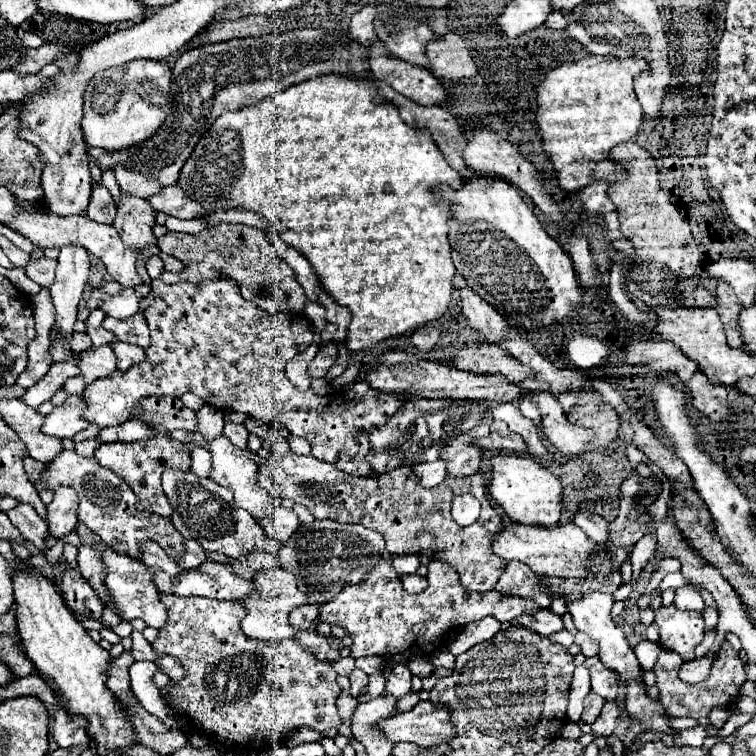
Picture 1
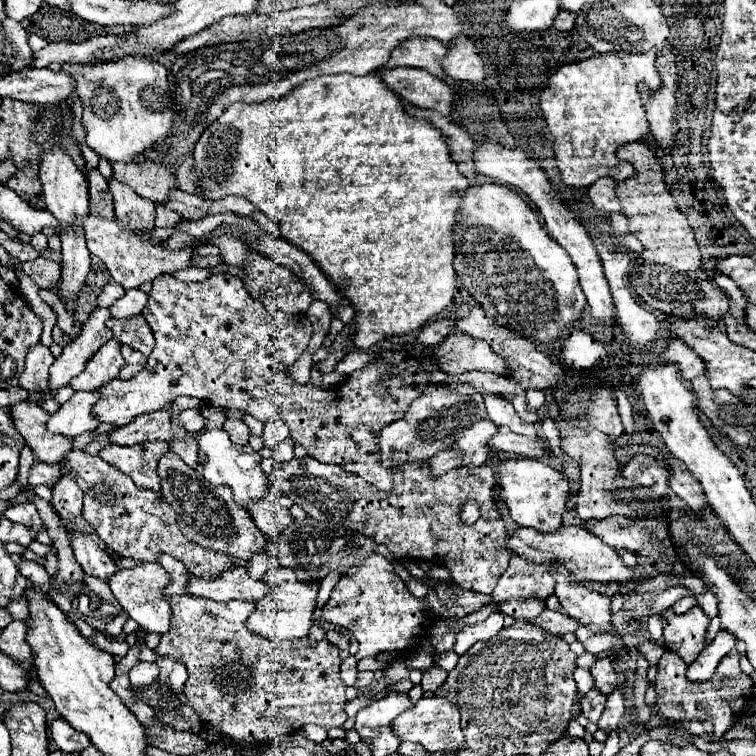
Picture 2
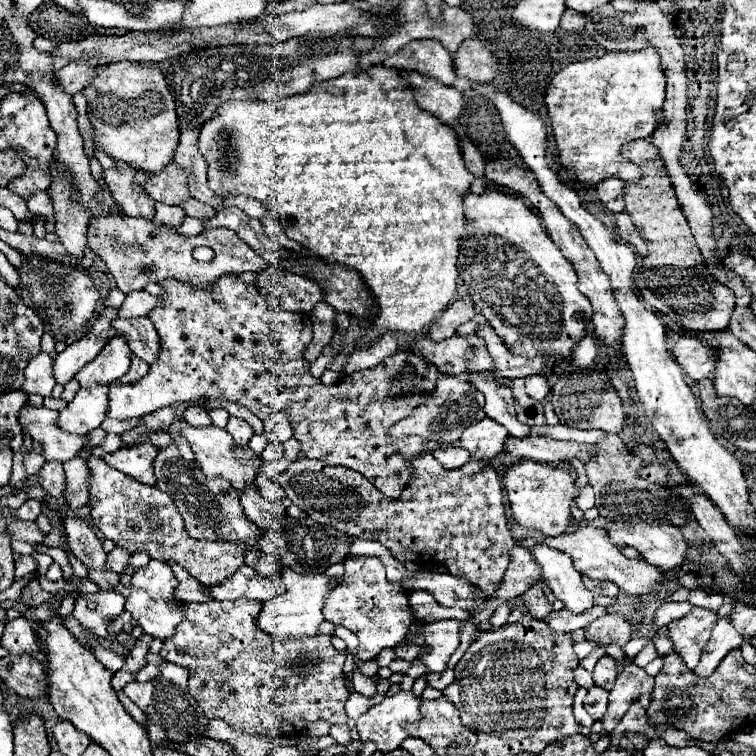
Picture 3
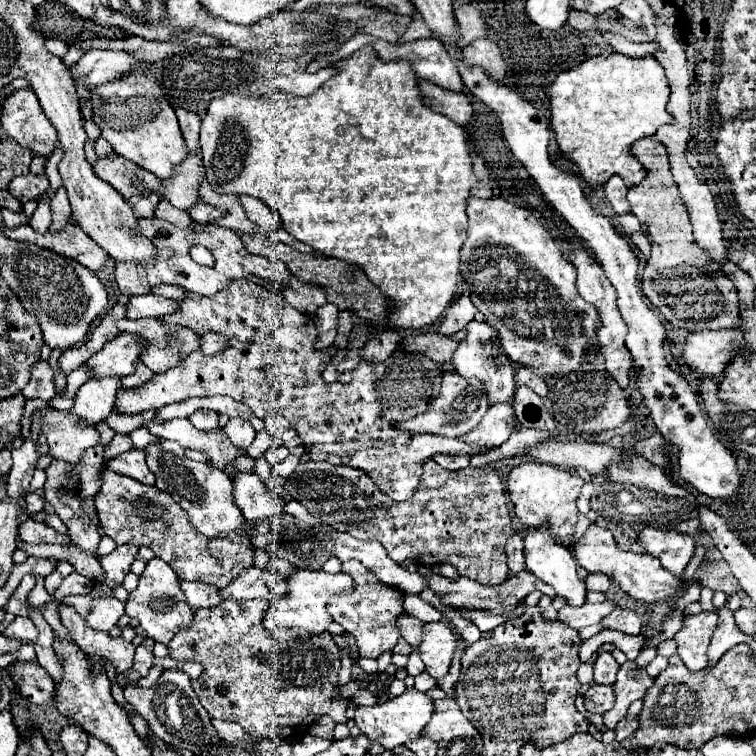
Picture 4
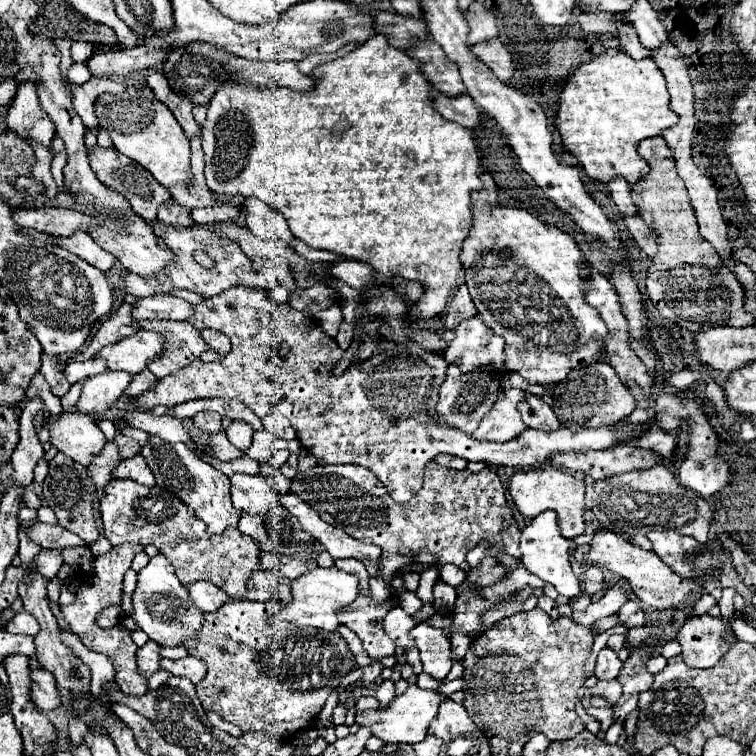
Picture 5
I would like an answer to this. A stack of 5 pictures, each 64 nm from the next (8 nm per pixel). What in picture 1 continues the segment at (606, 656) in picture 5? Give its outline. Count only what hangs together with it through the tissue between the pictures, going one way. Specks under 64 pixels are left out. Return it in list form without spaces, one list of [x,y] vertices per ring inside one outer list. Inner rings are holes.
[[[596,662],[590,668],[592,692],[602,696],[604,700],[618,700],[618,676],[606,668],[602,662]]]

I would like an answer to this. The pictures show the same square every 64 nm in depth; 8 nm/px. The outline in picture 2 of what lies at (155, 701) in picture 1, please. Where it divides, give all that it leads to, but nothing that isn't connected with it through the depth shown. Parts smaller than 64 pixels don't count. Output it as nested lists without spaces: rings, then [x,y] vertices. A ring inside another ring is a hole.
[[[140,662],[138,668],[130,670],[130,682],[132,686],[148,686],[156,680],[158,676],[158,666],[156,664],[148,664],[148,662]]]

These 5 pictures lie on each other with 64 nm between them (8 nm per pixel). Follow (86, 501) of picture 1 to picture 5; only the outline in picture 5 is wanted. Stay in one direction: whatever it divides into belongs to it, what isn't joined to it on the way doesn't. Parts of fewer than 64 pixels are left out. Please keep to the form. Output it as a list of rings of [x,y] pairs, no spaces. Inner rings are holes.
[[[110,480],[106,496],[100,502],[100,514],[104,524],[104,536],[110,544],[154,544],[176,568],[176,576],[182,584],[206,580],[222,588],[230,598],[244,600],[250,574],[264,570],[260,564],[260,548],[250,536],[244,536],[238,528],[226,528],[222,534],[210,534],[206,524],[196,518],[178,496],[158,486],[142,486],[132,480]]]

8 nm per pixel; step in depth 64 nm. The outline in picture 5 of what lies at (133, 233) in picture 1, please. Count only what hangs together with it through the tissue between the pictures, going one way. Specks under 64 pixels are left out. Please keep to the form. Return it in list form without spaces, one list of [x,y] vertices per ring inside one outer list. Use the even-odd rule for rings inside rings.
[[[94,146],[90,152],[88,152],[88,158],[90,158],[90,166],[94,170],[94,174],[98,176],[98,180],[108,186],[110,190],[122,194],[134,212],[138,212],[138,216],[142,216],[144,220],[156,220],[156,212],[158,212],[158,206],[164,206],[172,196],[166,188],[162,188],[154,178],[152,174],[142,168],[138,162],[130,160],[128,156],[122,156],[116,148],[100,148],[100,146]]]

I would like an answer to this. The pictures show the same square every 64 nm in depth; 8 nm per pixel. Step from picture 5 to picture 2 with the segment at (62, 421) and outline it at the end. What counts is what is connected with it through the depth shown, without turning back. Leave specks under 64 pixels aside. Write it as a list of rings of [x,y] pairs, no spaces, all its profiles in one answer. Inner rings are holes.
[[[20,402],[12,406],[14,424],[38,460],[46,464],[58,464],[74,448],[74,440],[70,436],[48,432],[46,422],[50,416],[52,414],[40,404]]]

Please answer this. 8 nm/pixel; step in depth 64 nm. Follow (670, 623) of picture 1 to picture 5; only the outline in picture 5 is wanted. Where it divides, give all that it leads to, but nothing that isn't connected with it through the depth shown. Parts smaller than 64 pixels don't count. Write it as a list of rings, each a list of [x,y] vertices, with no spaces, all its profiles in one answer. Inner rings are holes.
[[[702,614],[684,622],[678,632],[678,642],[682,646],[682,658],[688,666],[710,668],[738,642],[738,638],[726,628],[724,620]]]

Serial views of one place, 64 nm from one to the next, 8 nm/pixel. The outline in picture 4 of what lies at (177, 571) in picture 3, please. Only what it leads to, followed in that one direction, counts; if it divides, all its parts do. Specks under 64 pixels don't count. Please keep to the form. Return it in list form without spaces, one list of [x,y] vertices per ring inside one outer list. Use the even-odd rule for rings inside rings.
[[[182,582],[182,590],[188,598],[186,602],[194,608],[212,608],[224,600],[216,586],[204,582]]]

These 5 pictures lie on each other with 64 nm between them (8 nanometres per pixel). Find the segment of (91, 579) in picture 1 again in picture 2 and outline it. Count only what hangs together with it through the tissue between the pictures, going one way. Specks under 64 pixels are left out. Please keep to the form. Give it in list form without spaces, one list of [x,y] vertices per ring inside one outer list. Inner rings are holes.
[[[72,530],[70,546],[84,572],[88,572],[100,580],[106,580],[110,574],[116,572],[116,564],[110,560],[106,550],[102,550],[100,544],[92,538],[92,534]]]

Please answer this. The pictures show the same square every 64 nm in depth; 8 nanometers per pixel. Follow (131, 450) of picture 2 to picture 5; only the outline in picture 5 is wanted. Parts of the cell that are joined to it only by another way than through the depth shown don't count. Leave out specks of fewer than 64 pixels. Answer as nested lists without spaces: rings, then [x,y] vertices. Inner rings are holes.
[[[142,454],[128,458],[128,460],[122,460],[122,464],[118,464],[118,468],[114,470],[114,478],[116,480],[134,480],[134,482],[144,484],[144,486],[154,484],[154,474],[148,468]]]

